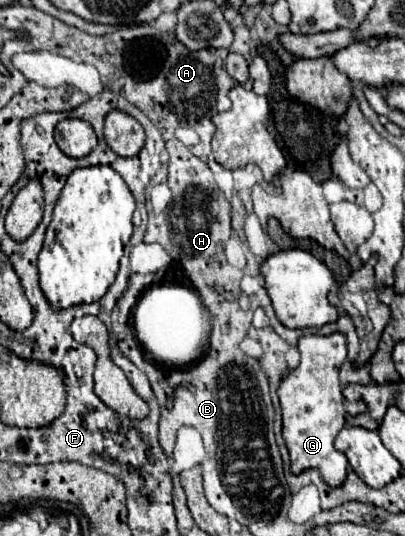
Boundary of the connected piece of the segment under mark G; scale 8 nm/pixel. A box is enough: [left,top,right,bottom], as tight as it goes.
[279,333,347,487]

